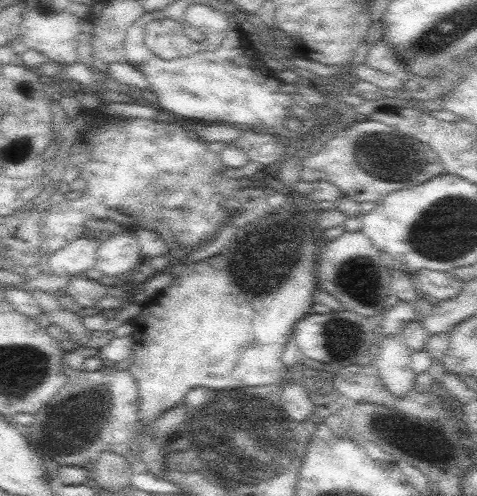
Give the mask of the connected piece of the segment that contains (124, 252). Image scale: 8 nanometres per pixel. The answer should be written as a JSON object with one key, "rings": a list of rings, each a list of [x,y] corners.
{"rings":[[[135,231],[106,235],[97,250],[97,260],[94,273],[117,277],[136,271],[143,262],[141,245],[137,241]]]}

